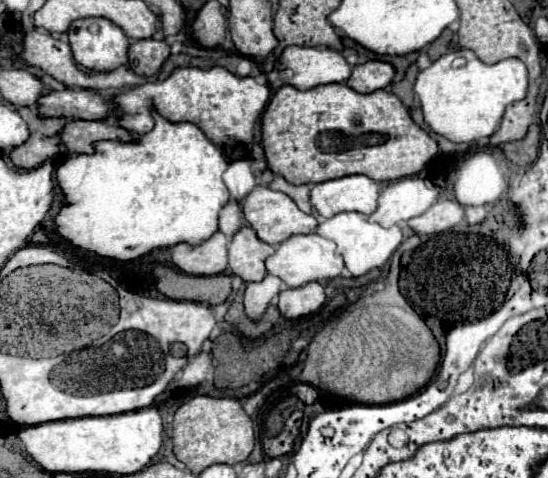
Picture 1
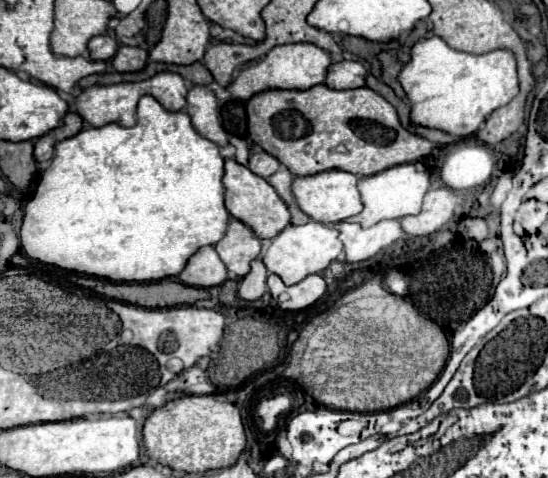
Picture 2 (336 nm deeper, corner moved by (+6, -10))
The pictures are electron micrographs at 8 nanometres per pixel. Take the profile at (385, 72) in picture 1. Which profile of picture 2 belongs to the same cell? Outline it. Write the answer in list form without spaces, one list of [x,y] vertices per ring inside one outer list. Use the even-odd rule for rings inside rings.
[[[343,60],[335,62],[327,70],[325,84],[335,90],[347,90],[347,88],[361,88],[365,84],[365,68],[359,62]]]

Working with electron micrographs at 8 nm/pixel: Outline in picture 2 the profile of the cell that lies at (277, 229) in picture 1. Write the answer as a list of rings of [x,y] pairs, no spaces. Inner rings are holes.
[[[225,160],[223,184],[225,184],[225,206],[229,214],[247,224],[257,238],[275,238],[291,222],[291,214],[285,202],[277,196],[275,188],[265,178],[253,174],[247,166],[237,164],[235,160]]]

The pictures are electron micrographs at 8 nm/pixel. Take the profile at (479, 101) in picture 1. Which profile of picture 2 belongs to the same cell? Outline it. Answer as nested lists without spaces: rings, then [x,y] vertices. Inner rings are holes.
[[[439,36],[423,38],[411,48],[411,60],[399,72],[399,82],[411,102],[411,120],[465,138],[477,132],[495,108],[509,104],[519,94],[515,56],[511,50],[467,54],[455,50]]]

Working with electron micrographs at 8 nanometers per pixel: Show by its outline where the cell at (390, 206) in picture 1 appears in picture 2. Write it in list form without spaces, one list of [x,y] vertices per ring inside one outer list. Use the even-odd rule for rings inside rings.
[[[399,164],[391,166],[379,174],[363,176],[357,184],[361,192],[363,210],[357,216],[351,216],[347,222],[357,222],[361,226],[373,226],[385,218],[403,218],[407,214],[419,214],[425,192],[429,190],[429,174],[419,170],[415,164]]]

